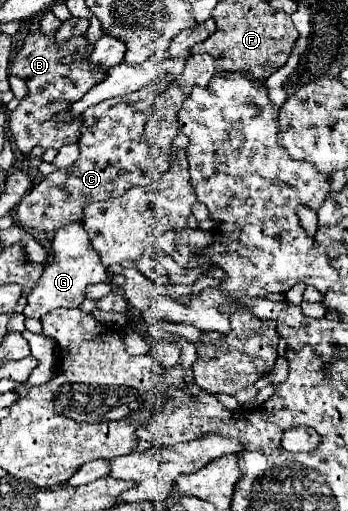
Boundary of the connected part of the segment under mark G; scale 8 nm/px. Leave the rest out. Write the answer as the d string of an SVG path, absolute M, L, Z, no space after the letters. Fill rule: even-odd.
M69 223L57 229L57 237L53 237L51 247L53 247L53 261L45 265L45 271L37 281L37 287L27 297L27 307L23 311L23 315L27 317L41 319L45 313L57 307L79 307L85 299L87 285L109 281L107 267L101 263L99 253L91 247L91 241L85 233L83 223Z

